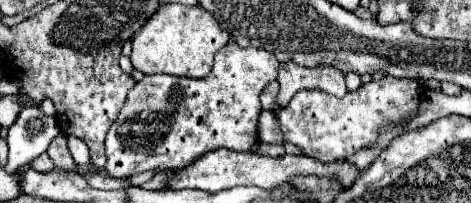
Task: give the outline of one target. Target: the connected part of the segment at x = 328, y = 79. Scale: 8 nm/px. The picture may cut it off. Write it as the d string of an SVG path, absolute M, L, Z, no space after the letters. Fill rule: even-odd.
M282 63L278 73L278 83L280 83L280 93L278 93L280 107L288 105L290 99L302 89L320 89L334 97L344 97L348 91L344 75L334 67L306 69L294 63Z

